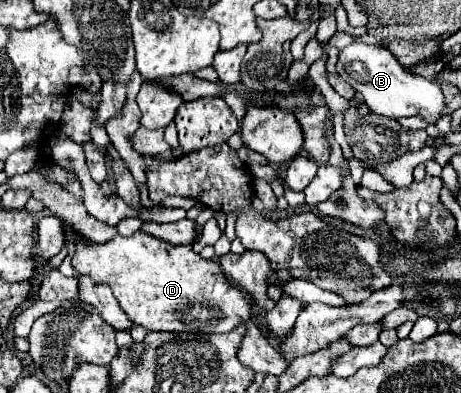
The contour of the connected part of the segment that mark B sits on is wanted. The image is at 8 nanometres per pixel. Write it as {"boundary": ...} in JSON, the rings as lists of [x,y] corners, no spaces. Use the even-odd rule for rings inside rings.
{"boundary":[[[351,43],[339,53],[337,73],[341,79],[345,79],[357,93],[363,95],[367,107],[371,113],[389,117],[389,119],[401,119],[405,113],[409,115],[421,115],[427,125],[437,123],[443,117],[445,109],[445,95],[437,81],[427,79],[423,75],[409,73],[397,57],[381,47],[381,45],[365,45],[365,43]]]}

